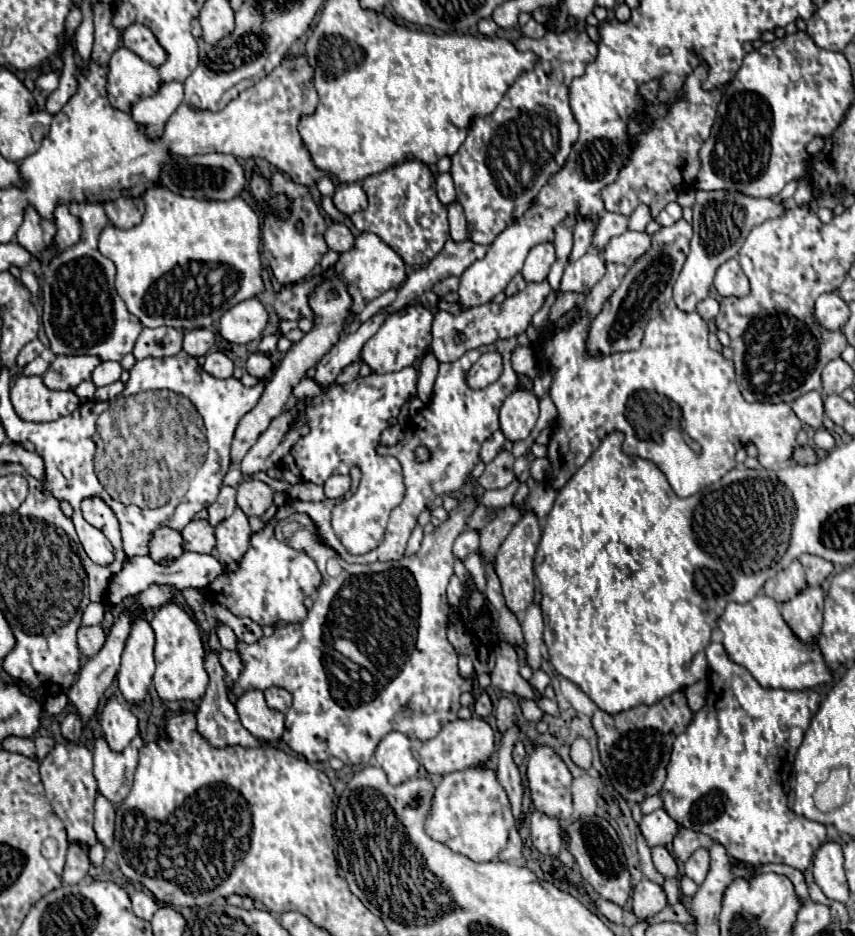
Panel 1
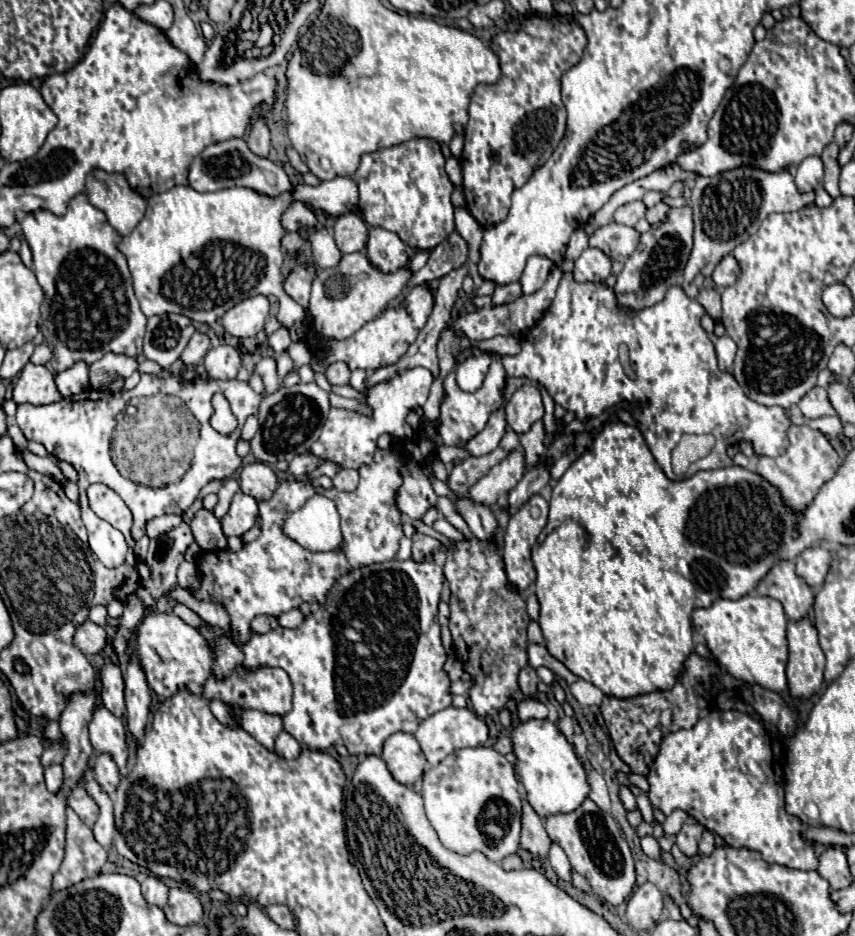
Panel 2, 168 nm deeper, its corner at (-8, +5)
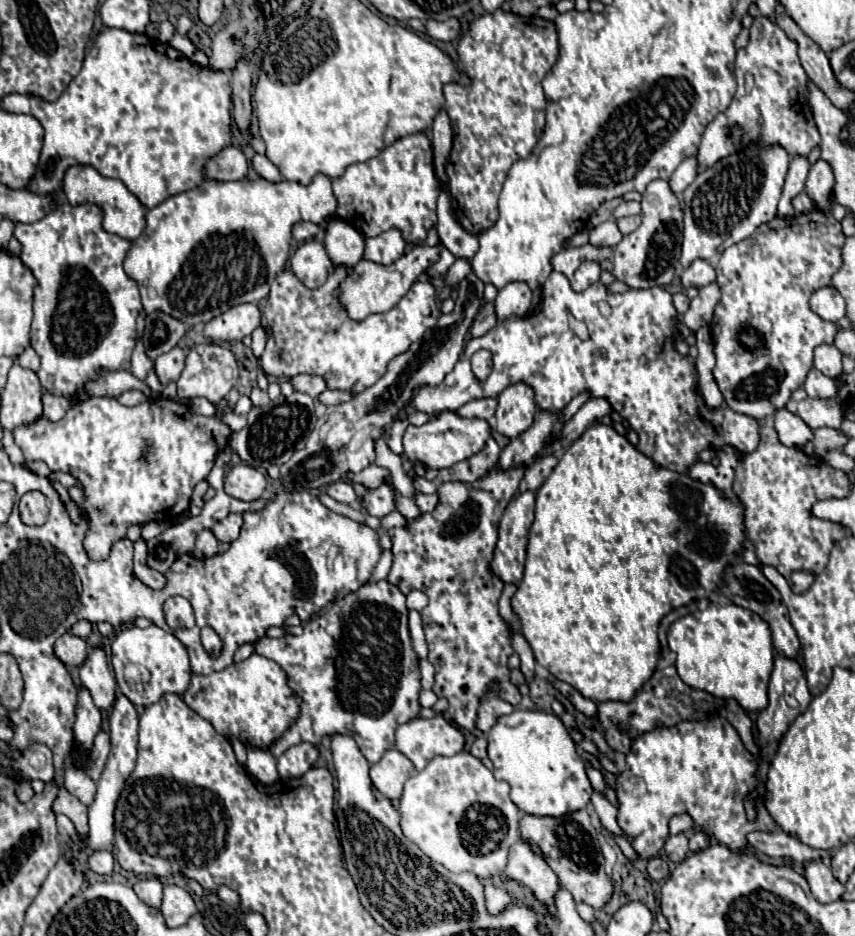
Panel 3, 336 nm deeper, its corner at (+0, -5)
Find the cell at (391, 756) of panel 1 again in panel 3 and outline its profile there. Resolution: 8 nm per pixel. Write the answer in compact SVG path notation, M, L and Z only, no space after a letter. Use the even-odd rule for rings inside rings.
M396 748L386 750L382 760L374 766L370 766L370 778L372 784L378 788L380 794L384 794L388 800L398 802L402 796L404 782L416 774L416 768L412 762L400 754Z

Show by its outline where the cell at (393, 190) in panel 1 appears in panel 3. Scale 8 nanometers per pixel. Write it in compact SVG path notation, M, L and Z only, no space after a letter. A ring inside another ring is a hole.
M418 132L418 134L410 134L410 136L404 136L404 138L398 138L398 140L392 142L390 146L386 146L378 156L374 156L374 158L362 162L362 164L352 164L352 166L348 166L346 172L344 172L344 176L332 180L332 190L334 190L336 202L338 202L338 206L336 206L336 216L342 218L342 220L346 220L350 226L356 226L356 230L360 230L364 236L378 236L378 234L386 232L388 228L398 228L408 244L420 244L420 242L424 242L428 230L436 224L436 200L438 200L438 194L440 194L440 184L438 184L438 178L436 178L434 166L432 166L432 146L430 146L428 136L426 136L424 132Z

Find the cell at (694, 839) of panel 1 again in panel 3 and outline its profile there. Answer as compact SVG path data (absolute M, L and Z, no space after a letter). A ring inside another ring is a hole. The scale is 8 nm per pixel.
M676 834L676 836L668 836L666 844L664 844L664 852L672 862L682 862L688 854L688 838L686 834Z

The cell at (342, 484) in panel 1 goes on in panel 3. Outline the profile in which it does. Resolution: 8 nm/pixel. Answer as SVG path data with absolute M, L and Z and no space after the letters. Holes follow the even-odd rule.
M338 480L338 482L330 484L330 486L326 488L326 494L332 496L334 500L338 500L338 502L344 502L344 504L350 504L350 506L356 504L356 500L358 500L352 484L346 482L346 480Z

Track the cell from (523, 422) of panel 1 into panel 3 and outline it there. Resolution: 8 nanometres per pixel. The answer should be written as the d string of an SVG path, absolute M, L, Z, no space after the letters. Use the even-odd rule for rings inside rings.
M516 382L498 396L496 430L508 438L516 438L530 428L534 412L534 390L524 382Z

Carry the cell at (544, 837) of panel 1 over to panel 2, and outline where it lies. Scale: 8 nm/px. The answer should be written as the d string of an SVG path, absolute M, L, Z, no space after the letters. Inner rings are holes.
M554 842L550 844L548 860L550 860L554 872L558 874L558 878L570 880L570 870L572 870L572 866L570 866L570 862L568 862L568 856L566 856L566 852L564 852L558 844L554 844Z

